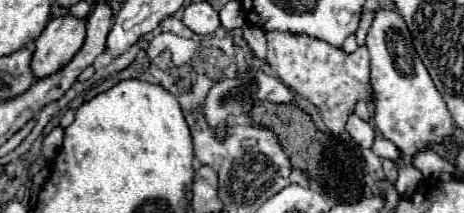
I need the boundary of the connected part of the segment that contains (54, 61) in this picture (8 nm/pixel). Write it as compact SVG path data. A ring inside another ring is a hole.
M60 16L46 24L36 38L36 50L32 54L30 70L36 80L52 76L64 68L74 54L82 48L86 38L86 22L74 16Z

